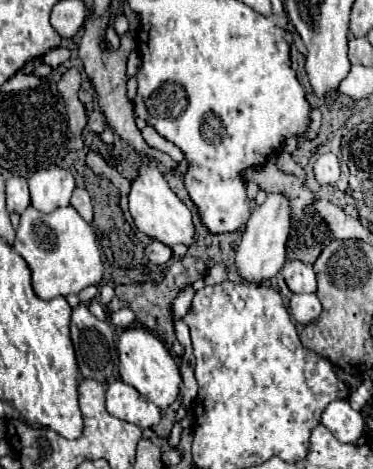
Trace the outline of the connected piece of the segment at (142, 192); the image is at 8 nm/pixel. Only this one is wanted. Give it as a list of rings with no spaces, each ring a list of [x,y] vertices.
[[[149,162],[141,164],[139,176],[133,180],[129,192],[129,212],[137,230],[141,230],[143,234],[151,236],[153,240],[165,246],[175,246],[175,244],[191,246],[195,242],[195,226],[193,226],[191,210],[175,196],[163,174]]]

